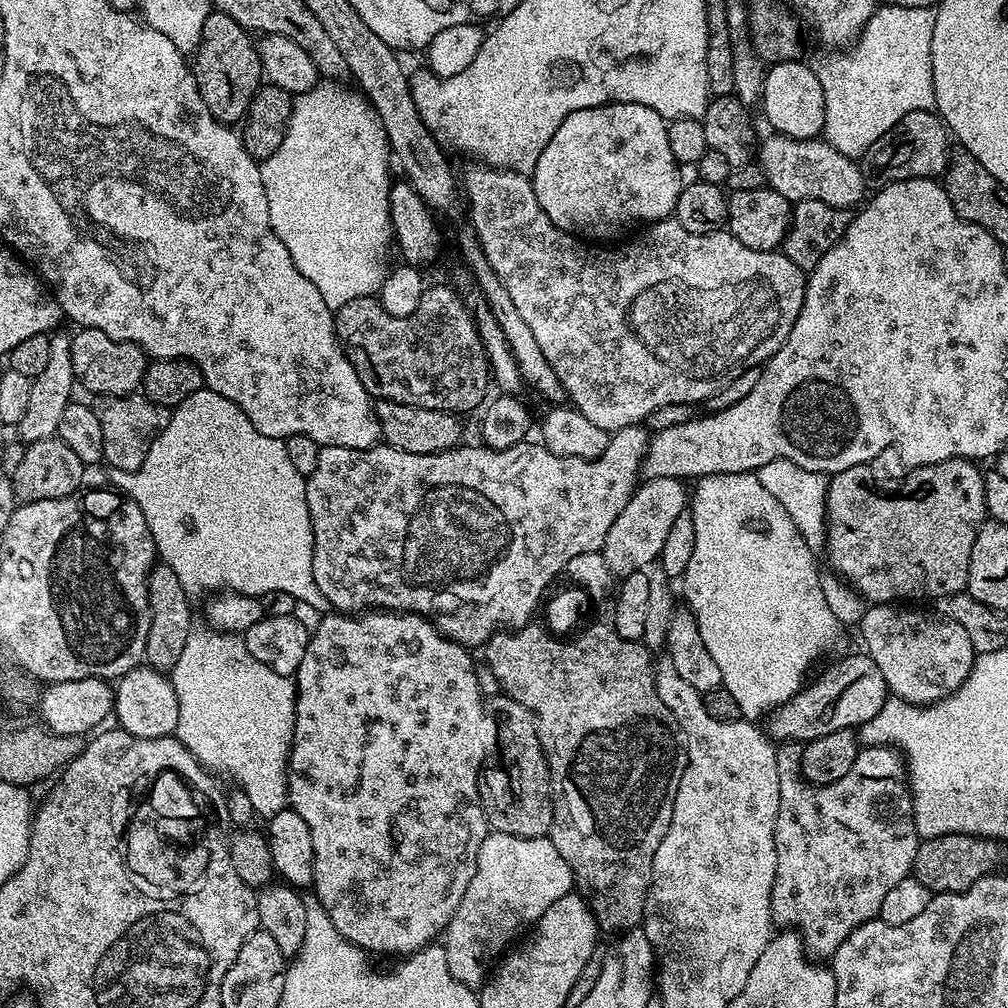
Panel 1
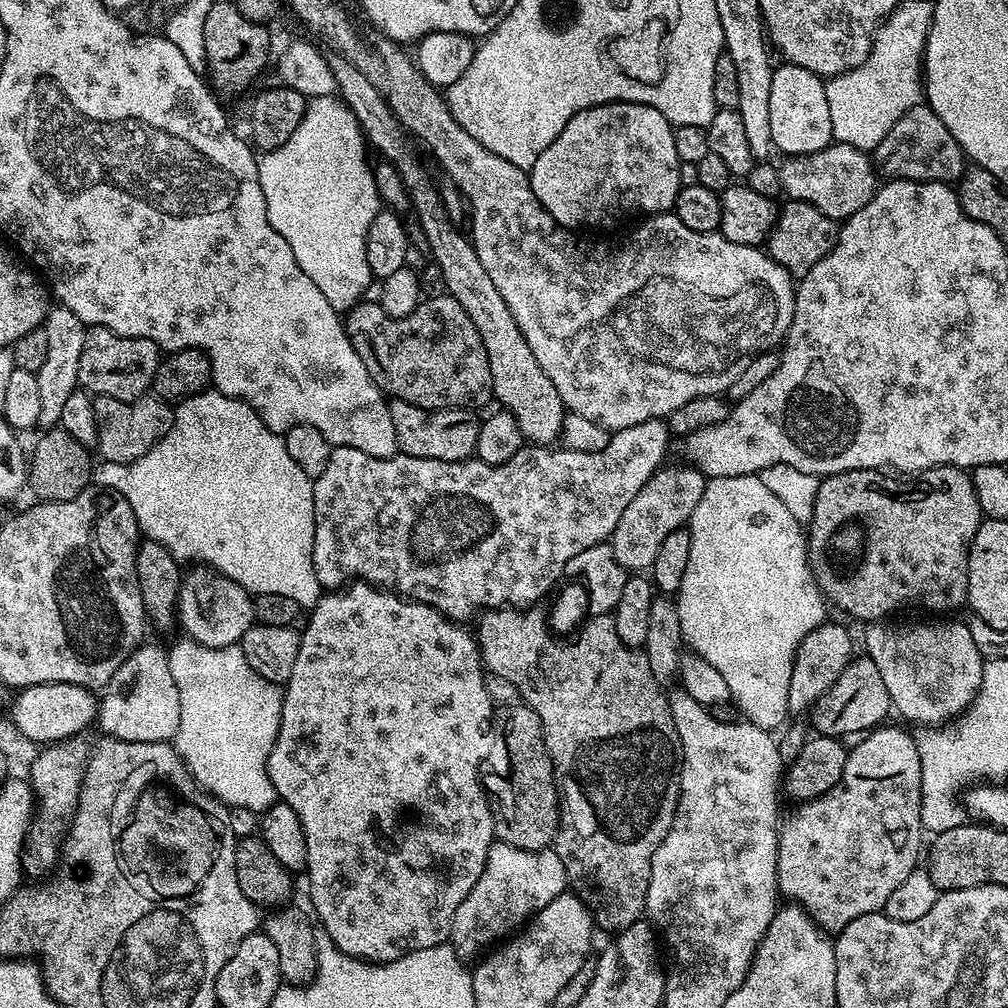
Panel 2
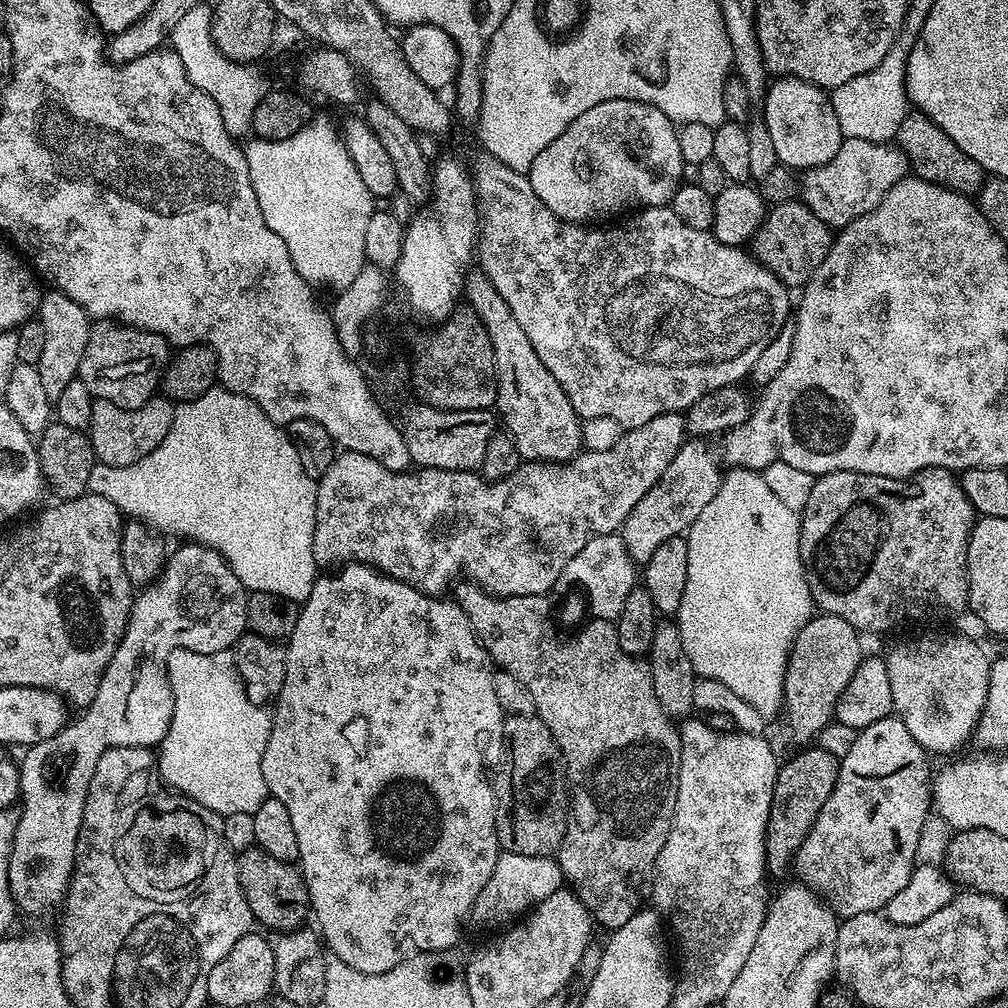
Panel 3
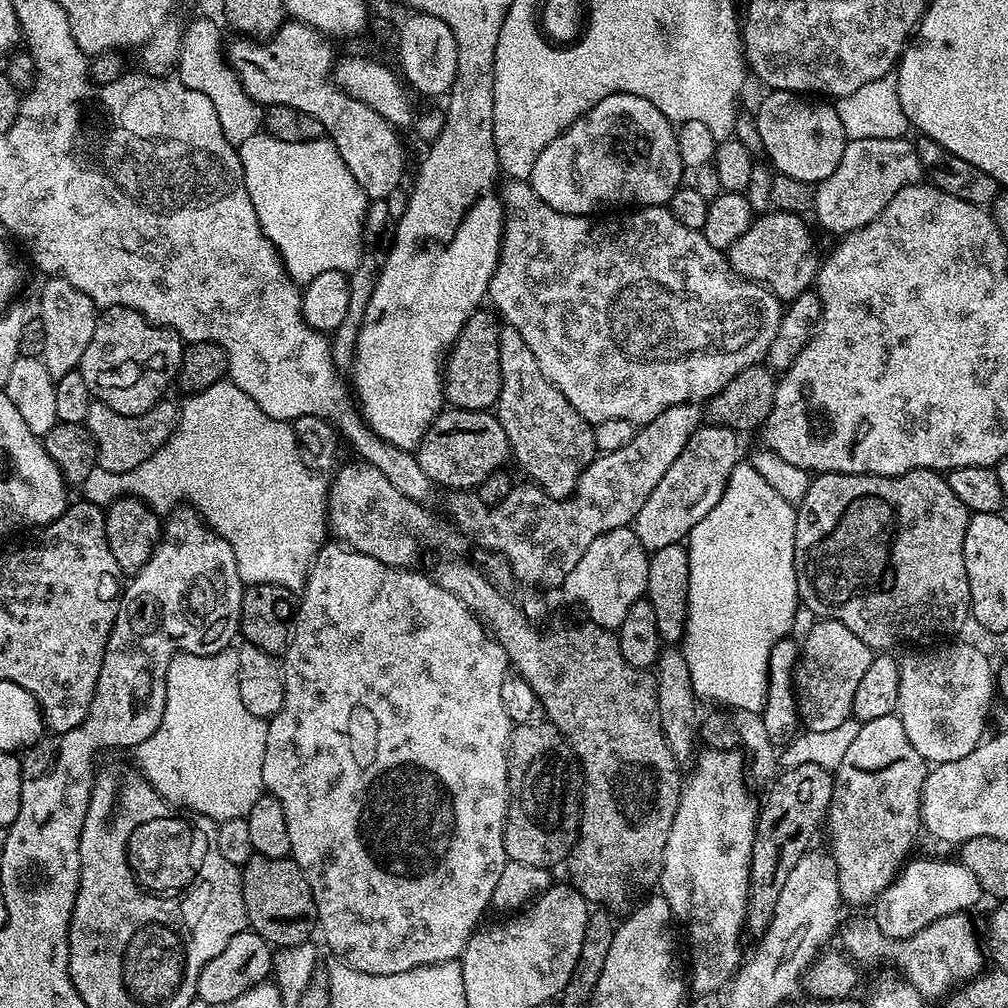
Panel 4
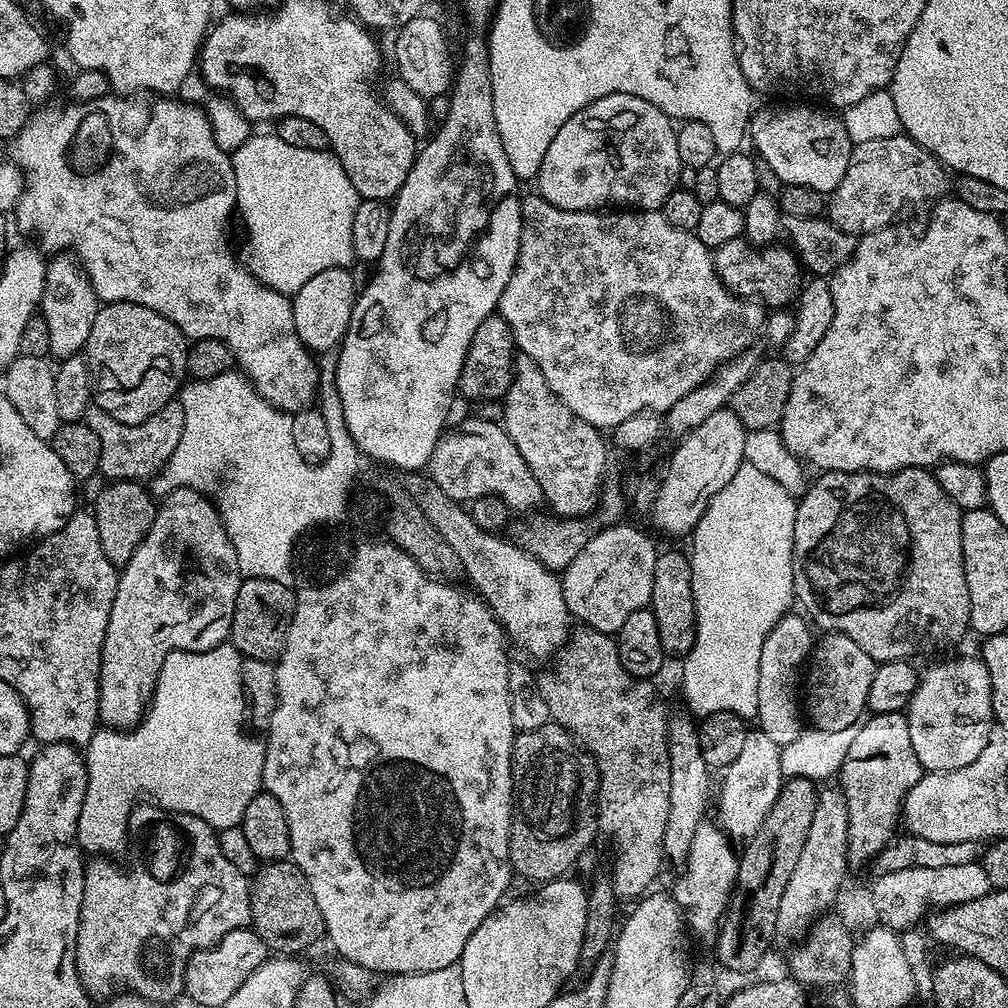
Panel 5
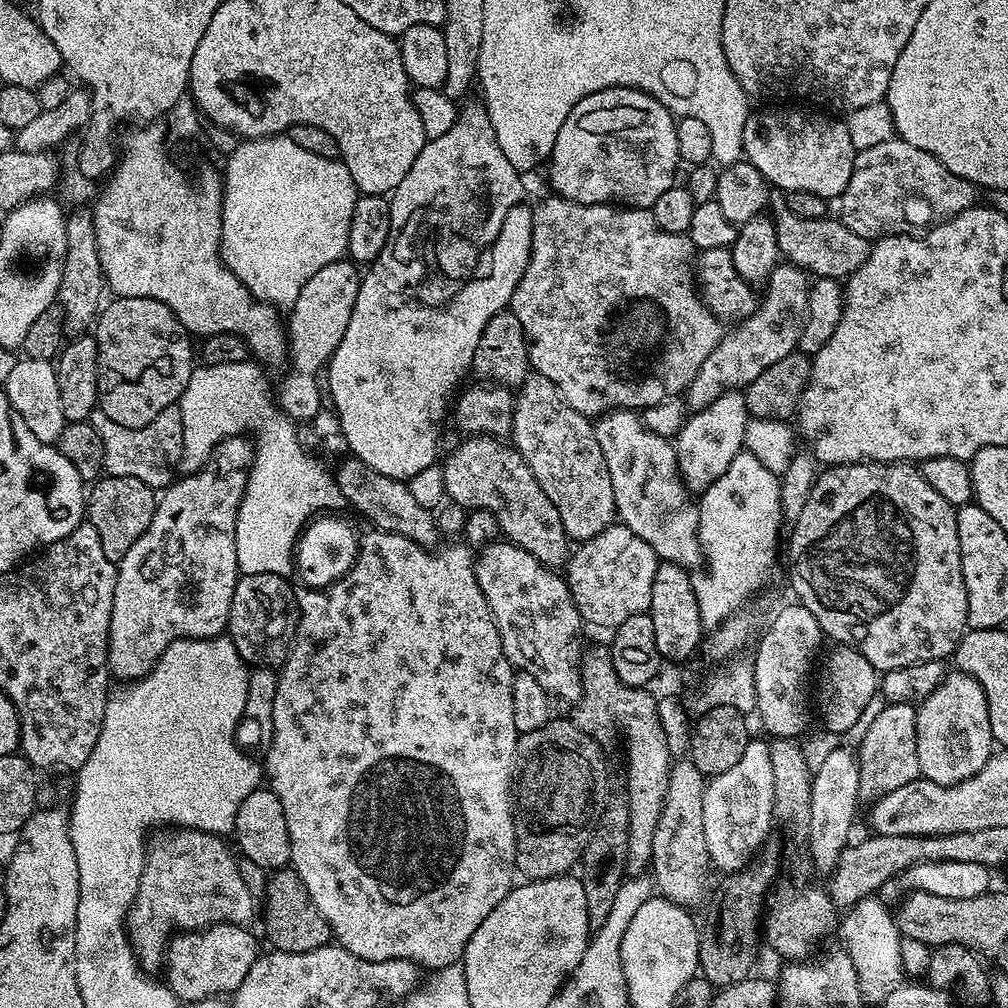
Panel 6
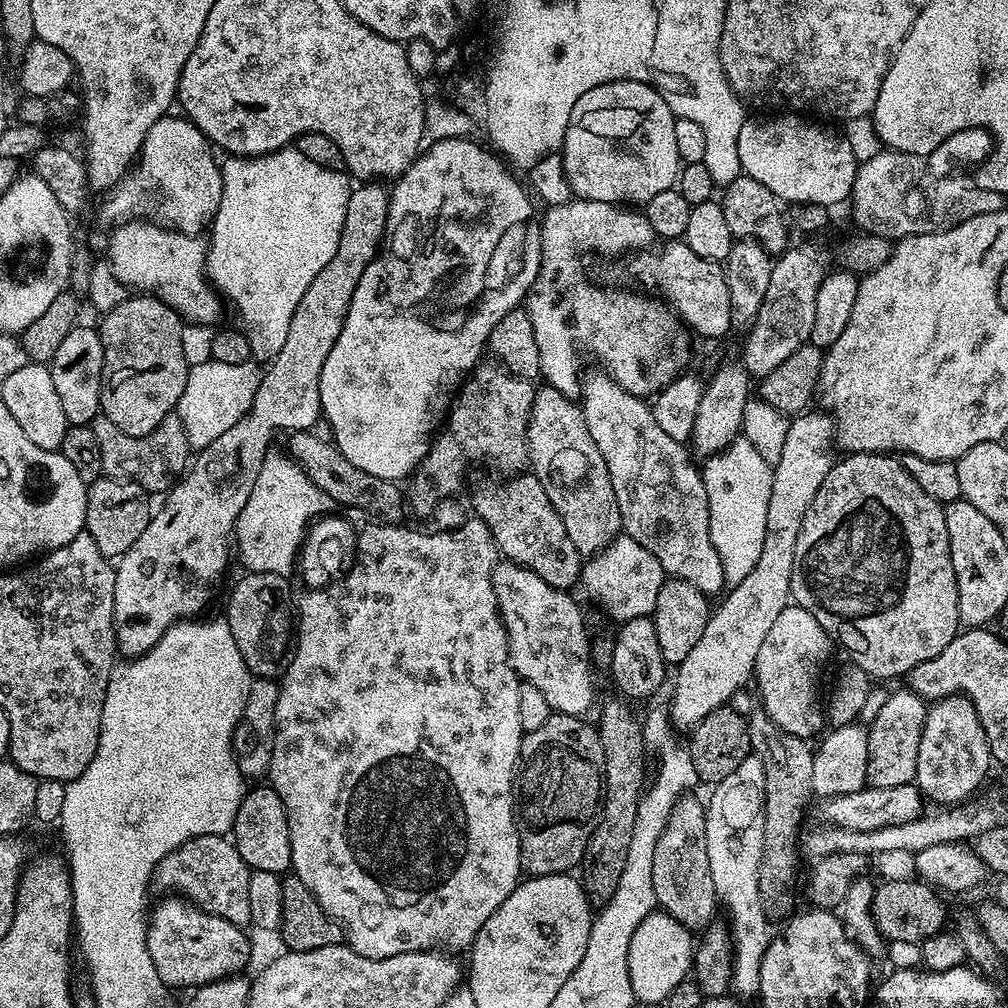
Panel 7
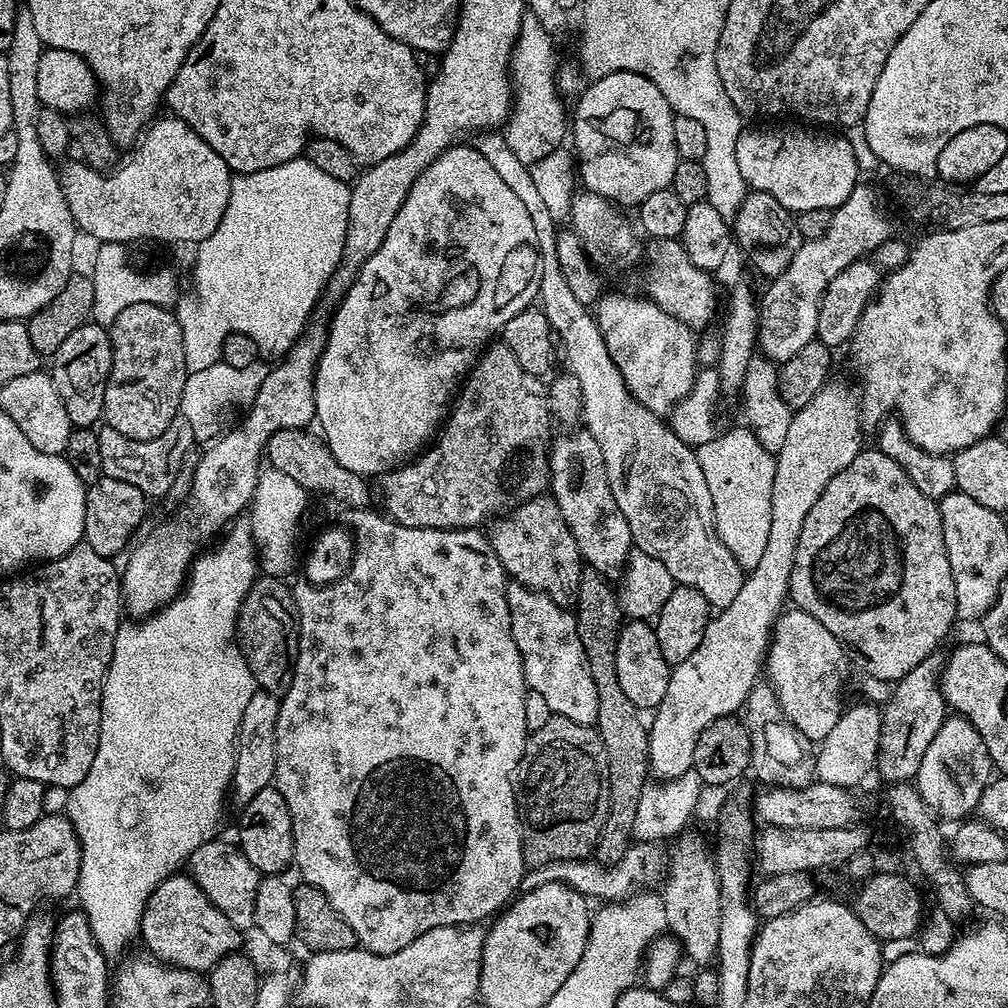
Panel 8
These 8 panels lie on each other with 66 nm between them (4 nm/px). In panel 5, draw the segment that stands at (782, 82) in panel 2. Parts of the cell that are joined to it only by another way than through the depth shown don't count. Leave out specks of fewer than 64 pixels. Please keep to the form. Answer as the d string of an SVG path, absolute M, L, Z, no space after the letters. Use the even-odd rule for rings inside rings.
M776 102L773 108L757 107L750 121L750 144L756 147L755 155L762 164L764 159L765 166L780 179L781 185L806 184L831 194L838 182L842 182L846 166L850 166L852 139L846 134L846 126L839 115L823 107L807 108L796 103L804 102Z

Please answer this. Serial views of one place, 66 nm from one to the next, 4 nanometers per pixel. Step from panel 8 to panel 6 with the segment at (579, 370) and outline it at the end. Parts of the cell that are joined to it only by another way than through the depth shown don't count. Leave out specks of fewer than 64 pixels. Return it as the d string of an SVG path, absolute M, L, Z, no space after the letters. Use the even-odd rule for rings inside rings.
M631 409L605 413L595 421L594 430L610 471L619 521L642 538L654 550L657 559L689 570L700 566L703 563L697 534L700 511L680 477L675 445L667 437L650 431Z

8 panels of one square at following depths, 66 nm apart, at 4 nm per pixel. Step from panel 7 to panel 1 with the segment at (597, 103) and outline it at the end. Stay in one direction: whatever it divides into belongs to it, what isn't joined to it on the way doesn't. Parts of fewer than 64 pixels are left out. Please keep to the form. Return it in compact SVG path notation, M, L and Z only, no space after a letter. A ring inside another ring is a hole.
M603 104L597 108L574 110L574 114L570 114L566 118L566 122L562 122L562 126L558 126L558 130L554 130L554 138L550 138L550 142L546 142L546 150L542 150L542 158L538 158L534 170L530 173L530 179L534 186L534 194L538 198L538 206L542 206L542 210L546 210L546 218L550 218L550 222L554 222L554 226L588 242L612 242L612 239L619 234L620 228L626 227L627 224L647 226L658 220L667 220L675 213L678 194L682 187L679 170L681 171L678 161L674 158L674 150L670 150L668 124L664 117L658 115L654 110L650 110L650 106Z

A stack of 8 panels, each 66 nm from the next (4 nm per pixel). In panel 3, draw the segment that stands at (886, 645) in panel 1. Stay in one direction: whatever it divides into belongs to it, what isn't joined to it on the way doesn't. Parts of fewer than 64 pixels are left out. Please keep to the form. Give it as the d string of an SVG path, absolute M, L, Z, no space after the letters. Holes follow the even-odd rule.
M948 632L945 636L920 636L917 640L904 640L893 646L884 656L886 670L890 670L890 694L895 715L914 734L918 742L929 754L935 752L956 752L964 743L973 739L976 724L986 702L990 682L990 656L987 656L968 636L955 636Z

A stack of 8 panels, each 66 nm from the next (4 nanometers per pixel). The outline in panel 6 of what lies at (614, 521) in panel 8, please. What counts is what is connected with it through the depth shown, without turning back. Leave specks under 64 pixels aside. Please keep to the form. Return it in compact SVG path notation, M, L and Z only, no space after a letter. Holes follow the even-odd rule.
M537 371L521 382L515 398L511 443L526 466L530 466L530 474L538 478L542 494L554 502L554 510L558 510L558 518L562 518L569 541L583 542L594 538L612 525L617 512L610 471L595 438L593 421L571 408L554 382Z

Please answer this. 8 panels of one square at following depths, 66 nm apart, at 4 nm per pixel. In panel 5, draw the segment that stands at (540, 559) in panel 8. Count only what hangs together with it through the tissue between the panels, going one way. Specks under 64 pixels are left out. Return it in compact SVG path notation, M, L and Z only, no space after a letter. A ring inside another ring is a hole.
M480 416L462 421L460 432L445 431L434 446L434 454L430 454L426 472L436 483L438 490L442 490L442 494L457 502L471 502L485 496L494 496L513 513L524 512L523 514L531 513L544 504L538 478L530 474L526 458L522 458L522 454L518 454L518 446L510 442L510 434L504 429L503 423L496 421L495 424Z

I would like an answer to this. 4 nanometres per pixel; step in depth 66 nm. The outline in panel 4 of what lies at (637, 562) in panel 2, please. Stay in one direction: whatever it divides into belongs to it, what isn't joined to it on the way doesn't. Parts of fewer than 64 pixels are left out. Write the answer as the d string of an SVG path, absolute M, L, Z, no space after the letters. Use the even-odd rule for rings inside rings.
M708 424L697 428L689 438L682 454L674 458L670 470L666 470L662 482L654 486L654 494L646 498L646 506L638 510L634 521L634 531L638 542L649 550L681 543L722 498L726 482L738 462L740 452L737 433L720 424Z

